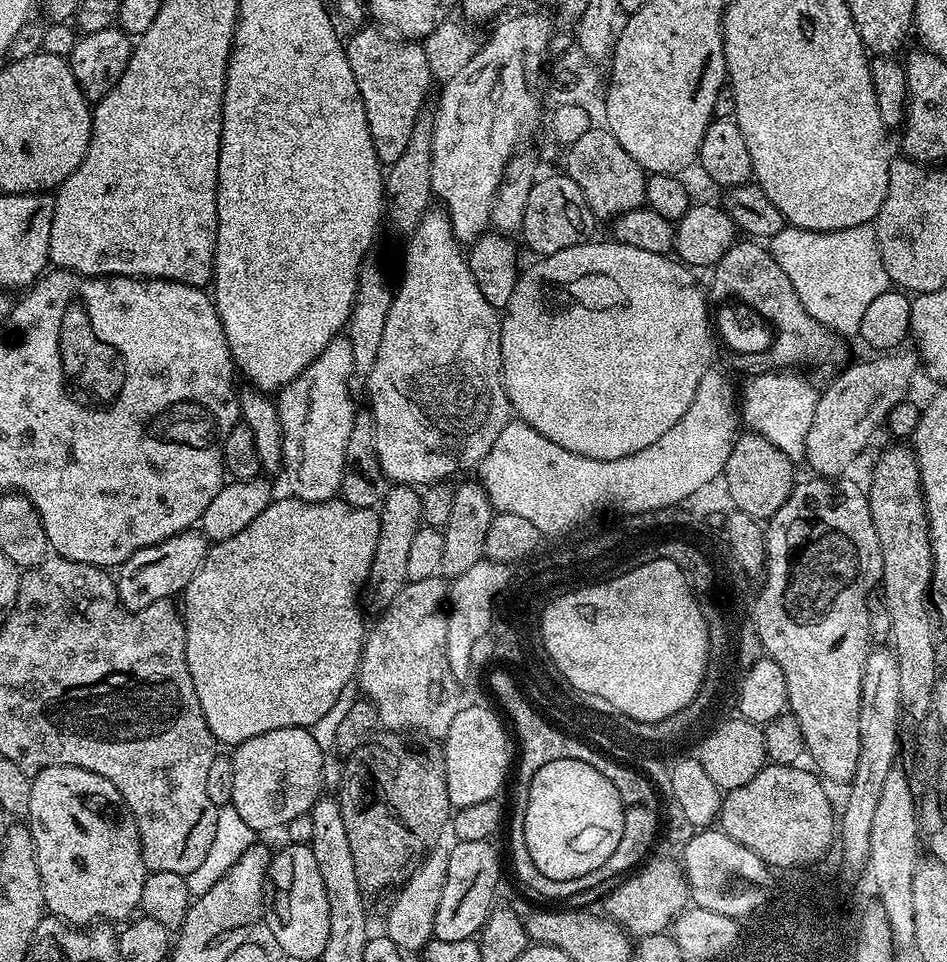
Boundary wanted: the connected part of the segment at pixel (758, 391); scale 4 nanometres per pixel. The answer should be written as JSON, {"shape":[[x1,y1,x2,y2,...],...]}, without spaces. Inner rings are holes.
{"shape":[[768,374,756,376,745,388,742,388,742,420,751,431,764,436,778,450,782,450,794,462,804,460,804,443,814,418,817,389,812,389,796,374]]}

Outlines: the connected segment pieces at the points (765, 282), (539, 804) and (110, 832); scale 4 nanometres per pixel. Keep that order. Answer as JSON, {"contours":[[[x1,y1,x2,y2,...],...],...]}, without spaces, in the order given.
{"contours":[[[737,242,722,254,722,258,711,269,712,282,710,292,732,292,732,296,740,296,740,300,748,300,748,304,756,304,772,324,776,324,776,332,780,332,780,340,776,340,776,348,772,348,772,356,763,363,772,370,800,370,796,368,836,368,845,363,844,344,841,337,832,329,818,322,802,306,798,298,798,290,786,278,782,266,773,258,772,253,760,242]],[[572,758,559,759,558,762,546,762,546,766,542,766,542,770,538,770,538,774,534,774,534,778,528,784,526,789,528,800,523,801,524,805,524,825,526,826,526,846,530,850,530,858,534,862,534,866,538,866,538,870,542,870,542,874,546,874,546,878,551,880,564,880,580,878,584,874,590,874,590,870,595,870,598,866,602,866,610,854,618,847,618,840,622,835,623,816,626,809,625,804,618,796,617,790,602,776,598,774,594,767,587,765,586,762,574,761]],[[50,766,35,773,32,776,32,785,30,786,30,806,26,817,26,827,32,831,32,840,36,844,36,865,44,891,44,907,51,915,58,916,70,924,84,926,89,922,96,921,112,922,108,920,120,920,119,922,124,922,133,915,133,913,131,914,132,911,135,913,139,909,146,869,140,849,138,826,135,818,130,814,130,810,124,805,122,794,118,794,118,790,114,790,114,786,110,782,106,782,106,778,102,778,90,770,82,770,74,766]]]}

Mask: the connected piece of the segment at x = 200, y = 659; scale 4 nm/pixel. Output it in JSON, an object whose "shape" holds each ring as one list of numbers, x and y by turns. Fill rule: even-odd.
{"shape":[[341,498,322,502,287,499,273,499,272,503,266,506,266,510,262,510,262,514,258,514,258,518,254,518,254,522,246,526,246,530,238,530,234,538,215,541,209,547,198,574,190,578,190,582,182,593,186,662,190,666,190,678,194,678,194,690,198,690,198,702,202,702,202,714,206,718,206,726,210,726,212,735,221,745,235,746,258,734,266,734,266,730,311,729,324,714,329,713,346,682,355,680,358,676,366,635,365,613,362,611,362,589,368,583,370,566,374,562,374,550,378,546,380,513,376,508,352,506]]}

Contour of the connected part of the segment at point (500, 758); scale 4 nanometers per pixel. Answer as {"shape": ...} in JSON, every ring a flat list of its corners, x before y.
{"shape":[[472,704,469,708,468,705,462,706,454,715,449,732,442,739,446,790,453,809,495,800,501,795,500,787,507,780,509,783,514,768,514,740,501,713,492,708,484,704]]}

